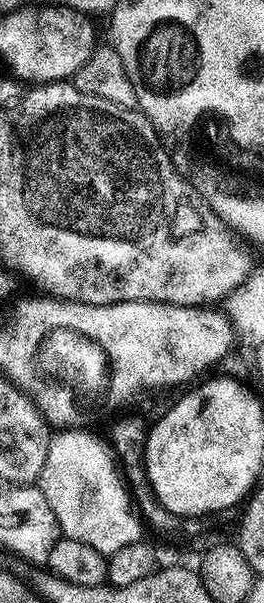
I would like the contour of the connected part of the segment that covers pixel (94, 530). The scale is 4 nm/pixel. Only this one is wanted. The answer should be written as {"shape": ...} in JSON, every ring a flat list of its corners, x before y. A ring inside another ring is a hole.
{"shape":[[66,430,57,432,49,439,47,460,43,464,43,472,39,479,39,487,49,505,49,513,57,521,57,529,71,540,79,540,83,544,91,544,100,554,106,556,119,552,119,548,127,548,127,544,142,541,142,519,135,509,135,503,130,495,130,489,119,469,110,443,103,437,85,438,85,430]]}

